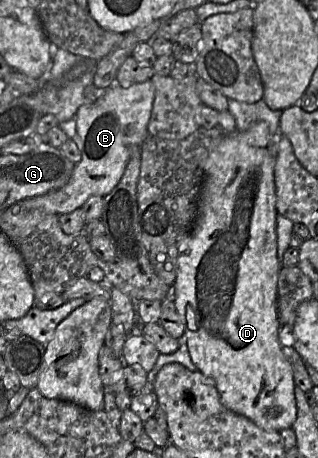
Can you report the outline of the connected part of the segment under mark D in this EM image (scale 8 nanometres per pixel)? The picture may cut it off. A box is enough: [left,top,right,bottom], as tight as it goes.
[172,121,297,431]

